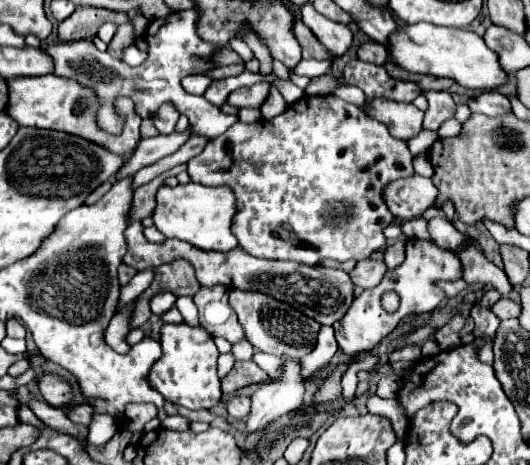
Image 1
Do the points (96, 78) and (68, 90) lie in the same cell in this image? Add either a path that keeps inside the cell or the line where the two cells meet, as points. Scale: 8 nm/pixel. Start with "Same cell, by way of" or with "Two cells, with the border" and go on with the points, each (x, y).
Two cells, with the border (52, 74), (61, 78), (73, 79), (81, 86), (92, 90), (98, 98), (98, 103), (100, 103), (96, 114)

